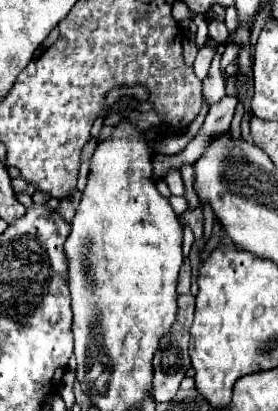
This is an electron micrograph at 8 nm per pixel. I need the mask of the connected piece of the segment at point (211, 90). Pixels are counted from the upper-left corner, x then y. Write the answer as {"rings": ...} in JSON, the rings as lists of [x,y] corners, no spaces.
{"rings":[[[218,62],[218,70],[210,68],[208,76],[202,82],[202,90],[204,90],[204,102],[208,106],[212,106],[216,100],[222,100],[222,96],[224,96],[224,78],[220,74],[220,62]]]}

